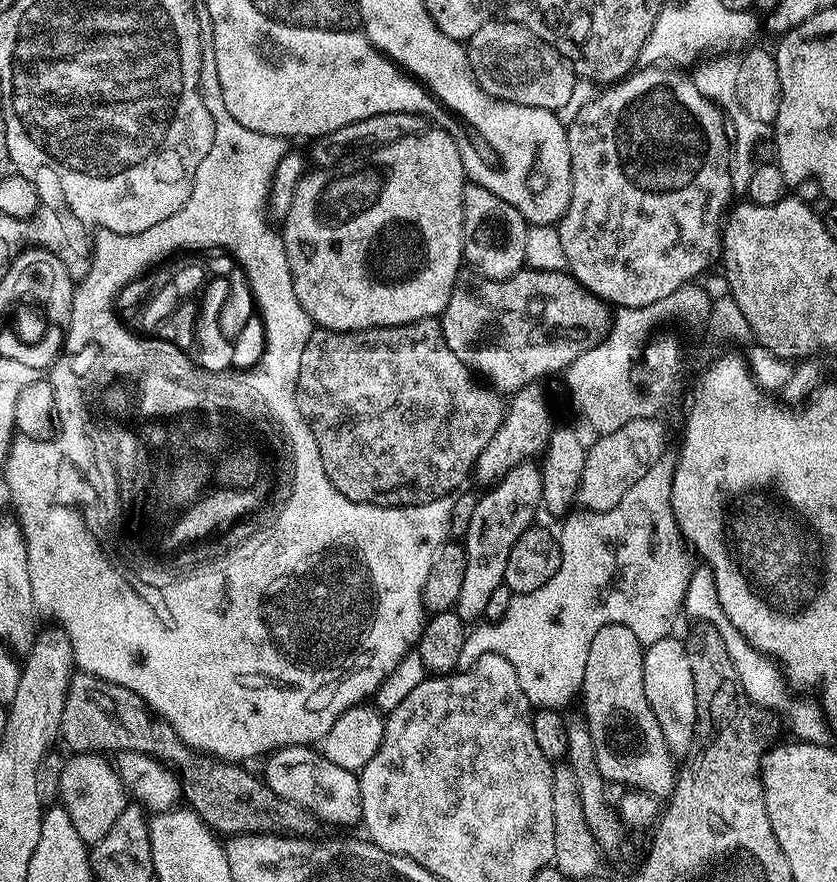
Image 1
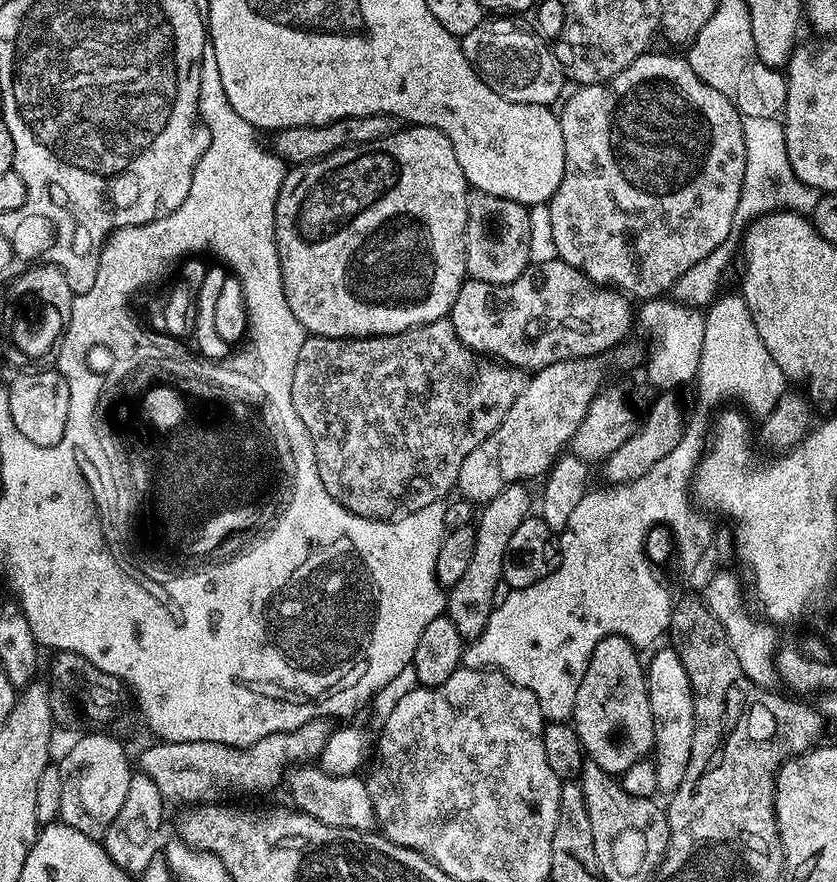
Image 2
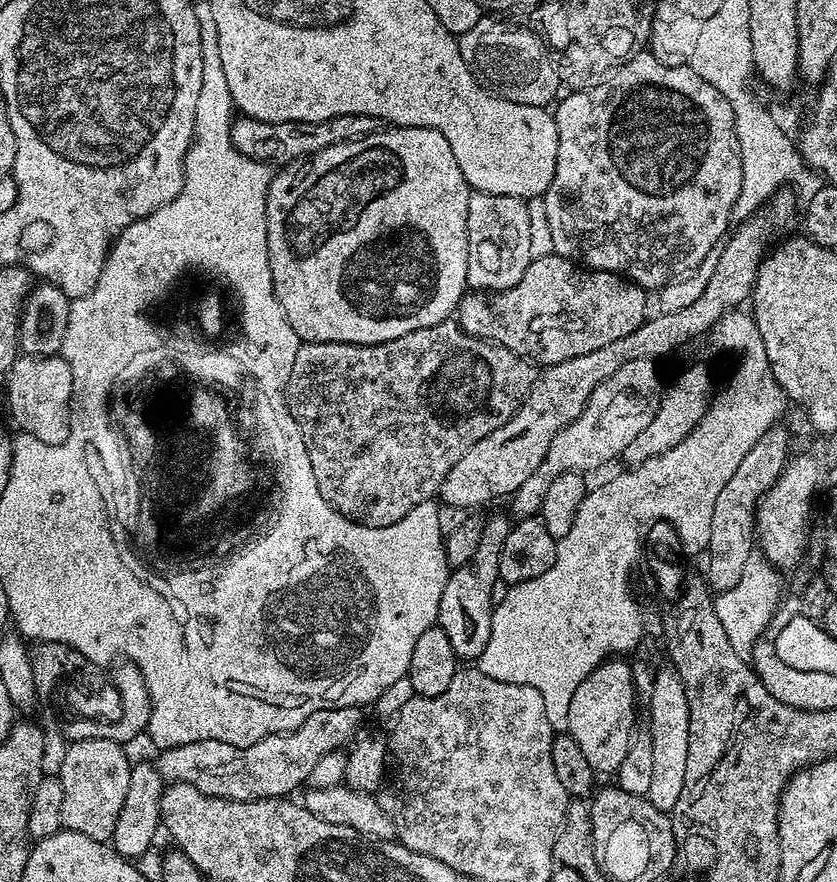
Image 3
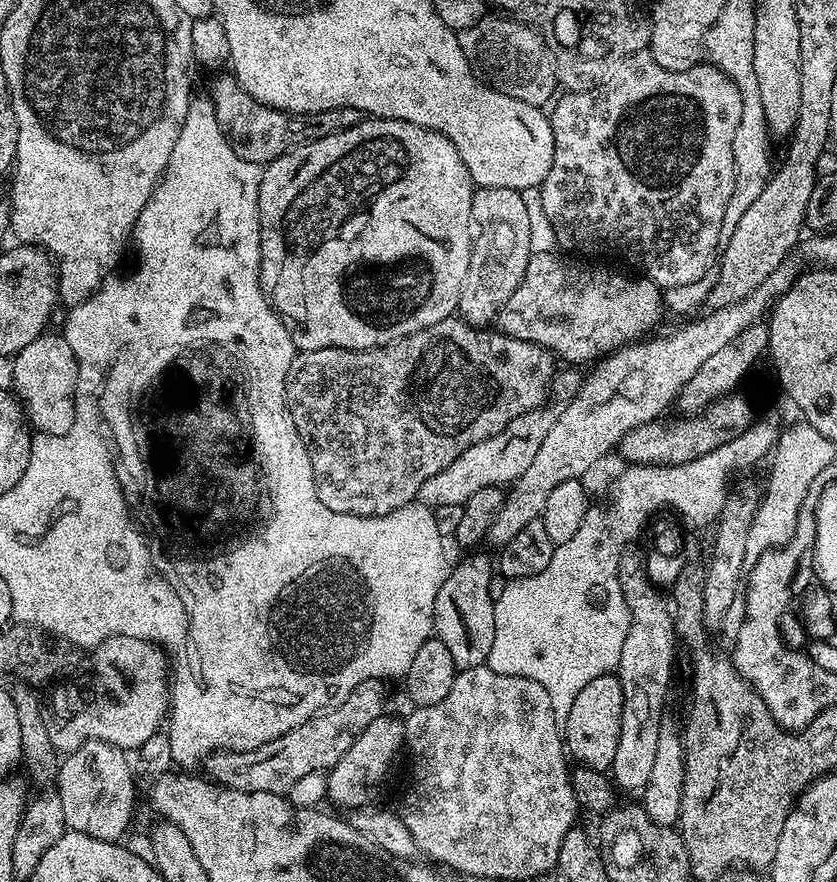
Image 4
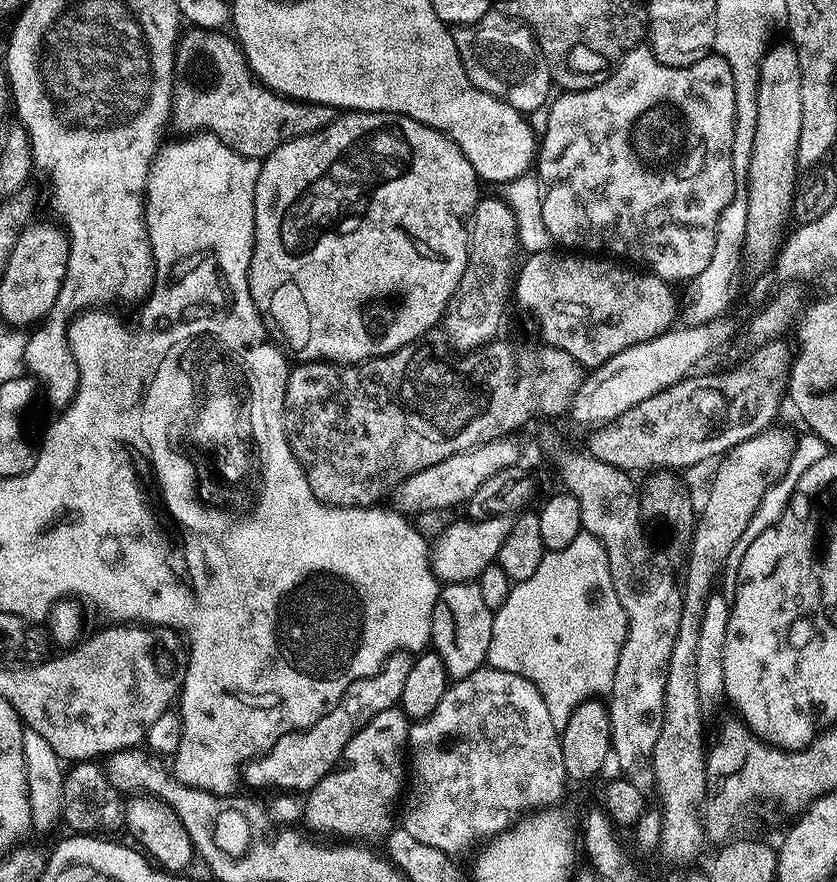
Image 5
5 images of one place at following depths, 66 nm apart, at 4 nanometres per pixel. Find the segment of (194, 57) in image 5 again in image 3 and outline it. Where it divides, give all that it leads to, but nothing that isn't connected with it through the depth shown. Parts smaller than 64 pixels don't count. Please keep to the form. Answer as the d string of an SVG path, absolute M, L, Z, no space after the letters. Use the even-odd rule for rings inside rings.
M342 114L338 118L326 118L326 122L317 124L271 124L261 120L240 118L232 125L232 144L243 156L260 160L269 166L291 164L293 160L303 160L326 146L338 142L357 140L369 136L381 127L381 120L366 114Z

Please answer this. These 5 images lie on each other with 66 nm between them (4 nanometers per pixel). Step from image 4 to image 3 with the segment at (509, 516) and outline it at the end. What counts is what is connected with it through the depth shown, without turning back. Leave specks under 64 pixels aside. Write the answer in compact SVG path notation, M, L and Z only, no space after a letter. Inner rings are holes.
M655 359L631 360L618 366L610 378L598 385L594 394L590 394L590 402L586 402L586 410L582 410L574 422L554 434L554 442L550 442L550 450L546 450L546 458L542 458L538 470L534 470L534 474L530 474L530 478L526 478L526 482L522 482L522 486L512 493L510 503L513 517L537 515L542 501L546 499L546 490L550 490L550 482L554 482L558 474L589 474L595 468L623 457L626 446L630 446L630 442L634 442L634 438L638 438L638 434L650 426L660 405L662 383L656 373L656 365Z

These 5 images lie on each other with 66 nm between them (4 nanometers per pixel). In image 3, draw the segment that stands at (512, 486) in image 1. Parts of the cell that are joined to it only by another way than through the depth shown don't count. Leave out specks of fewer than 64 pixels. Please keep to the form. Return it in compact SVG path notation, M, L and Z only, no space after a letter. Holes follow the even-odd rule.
M496 516L485 523L478 550L471 556L470 562L466 562L466 566L449 571L442 590L442 602L438 602L438 626L446 630L446 638L450 638L450 646L454 646L456 657L461 661L468 660L464 662L476 662L490 640L491 594L494 582L500 579L498 562L502 558L502 542L506 542L510 527L509 517L505 516Z

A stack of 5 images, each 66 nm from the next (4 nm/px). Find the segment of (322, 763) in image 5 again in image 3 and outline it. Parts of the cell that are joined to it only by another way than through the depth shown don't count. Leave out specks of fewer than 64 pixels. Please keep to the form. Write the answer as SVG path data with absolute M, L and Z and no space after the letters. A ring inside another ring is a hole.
M359 707L327 708L306 718L294 730L275 732L245 748L230 746L230 742L203 740L178 748L166 748L159 753L158 769L165 781L189 784L202 794L227 800L264 800L268 796L288 798L292 791L307 781L314 766L326 754L344 750L357 739L360 728Z

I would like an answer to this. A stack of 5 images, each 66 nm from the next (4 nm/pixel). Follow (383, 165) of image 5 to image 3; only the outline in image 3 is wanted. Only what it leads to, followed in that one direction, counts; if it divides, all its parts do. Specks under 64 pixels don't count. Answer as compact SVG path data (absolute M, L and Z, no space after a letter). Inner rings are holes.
M388 126L357 140L326 146L326 150L318 150L303 160L293 160L291 164L283 165L273 175L266 198L266 242L274 294L301 341L381 344L402 338L402 334L410 334L410 330L422 330L449 319L459 309L460 299L466 295L468 288L466 206L469 191L462 169L454 158L454 150L450 150L450 142L446 142L438 130L429 128Z

